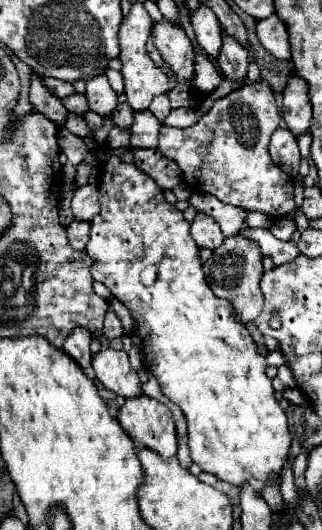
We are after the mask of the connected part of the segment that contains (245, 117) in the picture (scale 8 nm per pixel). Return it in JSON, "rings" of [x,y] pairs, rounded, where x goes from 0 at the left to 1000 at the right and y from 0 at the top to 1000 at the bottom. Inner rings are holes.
{"rings":[[[832,153],[807,157],[770,157],[696,187],[671,191],[665,202],[646,209],[646,217],[621,221],[621,228],[596,240],[553,243],[553,240],[522,240],[503,236],[497,243],[497,270],[491,281],[534,304],[571,319],[571,342],[602,364],[652,364],[689,383],[752,391],[764,398],[814,398],[820,406],[845,413],[870,413],[894,402],[913,398],[913,353],[907,353],[907,334],[882,326],[863,311],[845,308],[839,289],[832,289],[832,270],[839,255],[863,243],[870,232],[870,213],[857,206],[851,175],[832,160]]]}

